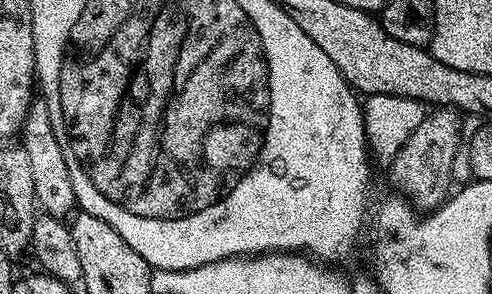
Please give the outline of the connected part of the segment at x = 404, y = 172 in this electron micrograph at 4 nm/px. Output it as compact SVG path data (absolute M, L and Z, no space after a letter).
M432 109L426 114L424 121L420 123L419 128L415 130L408 141L405 142L400 149L400 153L396 155L393 161L388 165L390 171L390 179L393 185L417 210L431 211L436 207L442 206L451 194L450 178L454 175L454 154L458 151L458 146L463 146L464 135L458 130L461 129L462 123L459 112L454 109Z

